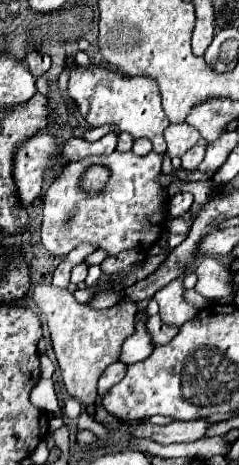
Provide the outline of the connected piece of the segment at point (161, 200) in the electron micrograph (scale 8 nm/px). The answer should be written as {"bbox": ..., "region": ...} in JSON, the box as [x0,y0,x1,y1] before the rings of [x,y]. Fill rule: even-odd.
{"bbox":[41,151,169,257],"region":[[[113,151],[111,155],[93,155],[81,161],[69,161],[45,191],[41,227],[43,247],[53,255],[63,257],[81,243],[91,243],[93,247],[107,251],[109,257],[127,249],[147,253],[169,229],[169,197],[159,181],[161,163],[163,155],[155,151],[145,157],[135,155],[133,151]],[[89,165],[107,165],[111,169],[109,183],[99,195],[87,195],[79,189],[79,177]]]}

